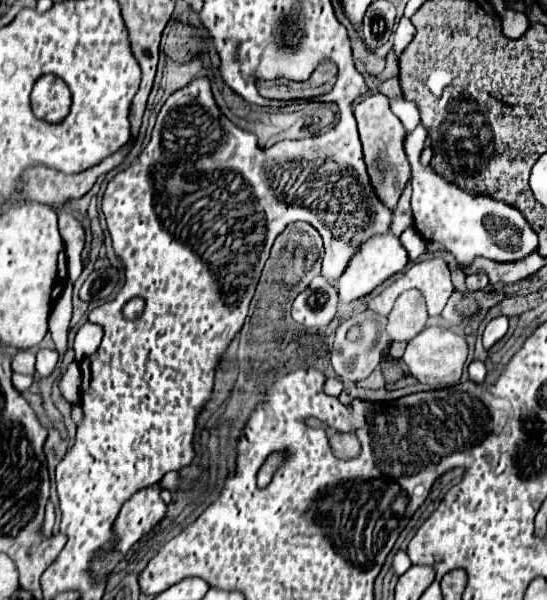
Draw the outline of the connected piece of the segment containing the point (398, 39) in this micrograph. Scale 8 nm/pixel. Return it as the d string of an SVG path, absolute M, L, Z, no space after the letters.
M403 17L395 29L395 35L393 35L393 51L395 51L397 61L401 57L401 51L405 51L405 47L413 41L413 35L415 35L413 23L407 17Z

